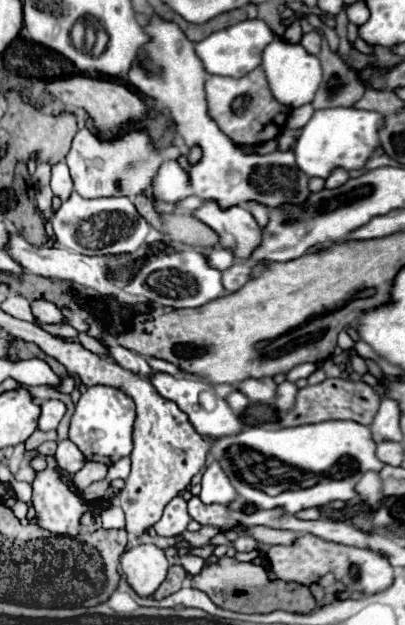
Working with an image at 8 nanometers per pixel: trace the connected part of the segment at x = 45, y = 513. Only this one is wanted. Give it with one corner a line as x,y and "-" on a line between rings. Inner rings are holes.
46,456
46,460
48,468
36,472
36,480
32,482
32,504
40,516
40,526
52,534
76,536
80,532
80,516
94,510
94,506
68,490
68,484
56,472
54,458

